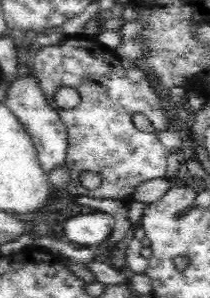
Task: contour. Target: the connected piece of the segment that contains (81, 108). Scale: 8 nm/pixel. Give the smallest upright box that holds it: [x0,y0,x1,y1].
[33,36,171,201]

